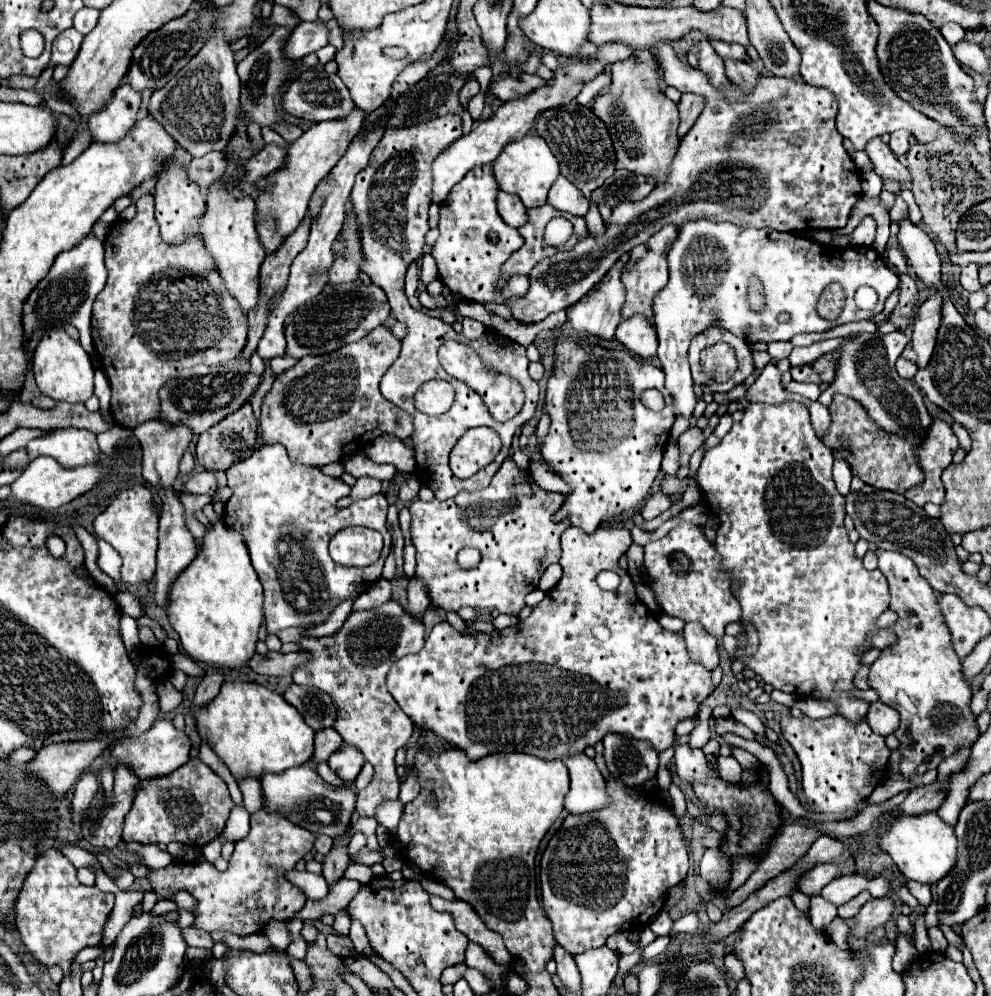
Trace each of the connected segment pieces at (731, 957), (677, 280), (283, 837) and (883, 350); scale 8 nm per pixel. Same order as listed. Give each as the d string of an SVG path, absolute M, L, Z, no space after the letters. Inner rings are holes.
M729 952L729 954L725 956L725 966L723 966L723 968L727 970L727 974L729 974L733 980L741 980L743 974L745 974L743 962L735 956L735 952Z
M697 222L685 224L685 232L679 232L675 244L671 246L669 254L669 284L659 292L653 304L655 312L655 328L657 328L657 338L659 338L659 348L657 348L657 358L661 360L661 370L665 374L665 388L673 398L673 412L675 418L685 418L693 420L693 410L695 410L695 392L693 392L693 380L691 380L691 370L687 362L687 348L689 342L695 334L703 332L713 318L719 320L719 324L733 332L735 336L743 336L741 340L747 340L749 344L753 342L775 342L775 340L791 340L799 332L825 332L829 328L835 328L839 324L847 322L857 322L863 318L869 318L871 314L883 312L885 300L891 296L891 292L899 286L899 278L895 272L887 268L883 262L881 254L877 254L873 248L849 248L849 250L835 250L833 246L827 244L817 244L813 240L795 236L791 232L777 232L777 230L755 230L755 228L737 228L729 222L713 224L705 222L705 226L697 226ZM757 274L763 282L765 288L765 310L757 316L753 310L749 310L747 304L747 276ZM839 282L845 292L845 306L841 310L841 316L837 320L823 320L817 314L817 302L821 292L833 284ZM861 286L871 286L879 294L879 302L873 310L859 310L853 302L853 294ZM781 312L791 312L791 320L781 324L777 322L777 316Z
M259 810L251 816L251 832L245 840L235 844L235 852L229 860L229 868L225 872L219 872L213 864L205 862L203 858L199 858L197 862L189 862L183 866L181 864L171 864L167 868L161 870L153 870L151 872L151 886L155 890L155 894L159 898L169 898L173 892L177 890L187 890L199 904L195 908L195 926L203 928L203 930L229 930L233 934L239 936L247 936L247 934L255 934L261 932L263 926L269 920L291 920L295 916L295 912L299 912L305 904L305 894L295 888L287 878L285 872L293 870L295 864L313 848L315 842L315 834L307 832L305 828L299 828L297 824L291 824L291 820L287 820L283 814L275 812L265 812Z
M877 330L873 334L855 334L853 338L841 340L837 346L835 380L820 394L818 401L828 407L836 393L857 400L867 410L871 420L879 424L879 428L883 428L887 434L905 438L913 446L913 452L917 452L917 448L927 438L933 418L929 416L919 390L911 384L911 380L903 380L895 370L895 362L907 342L907 334L899 330L891 334L881 334Z

